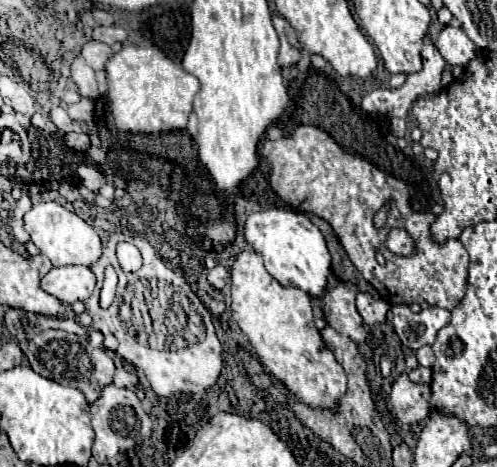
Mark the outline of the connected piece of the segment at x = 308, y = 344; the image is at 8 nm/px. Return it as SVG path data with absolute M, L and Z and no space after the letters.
M243 250L231 266L231 312L255 348L261 364L301 402L333 408L347 388L343 366L323 342L313 324L311 296L295 286L281 286L263 266L261 254Z

